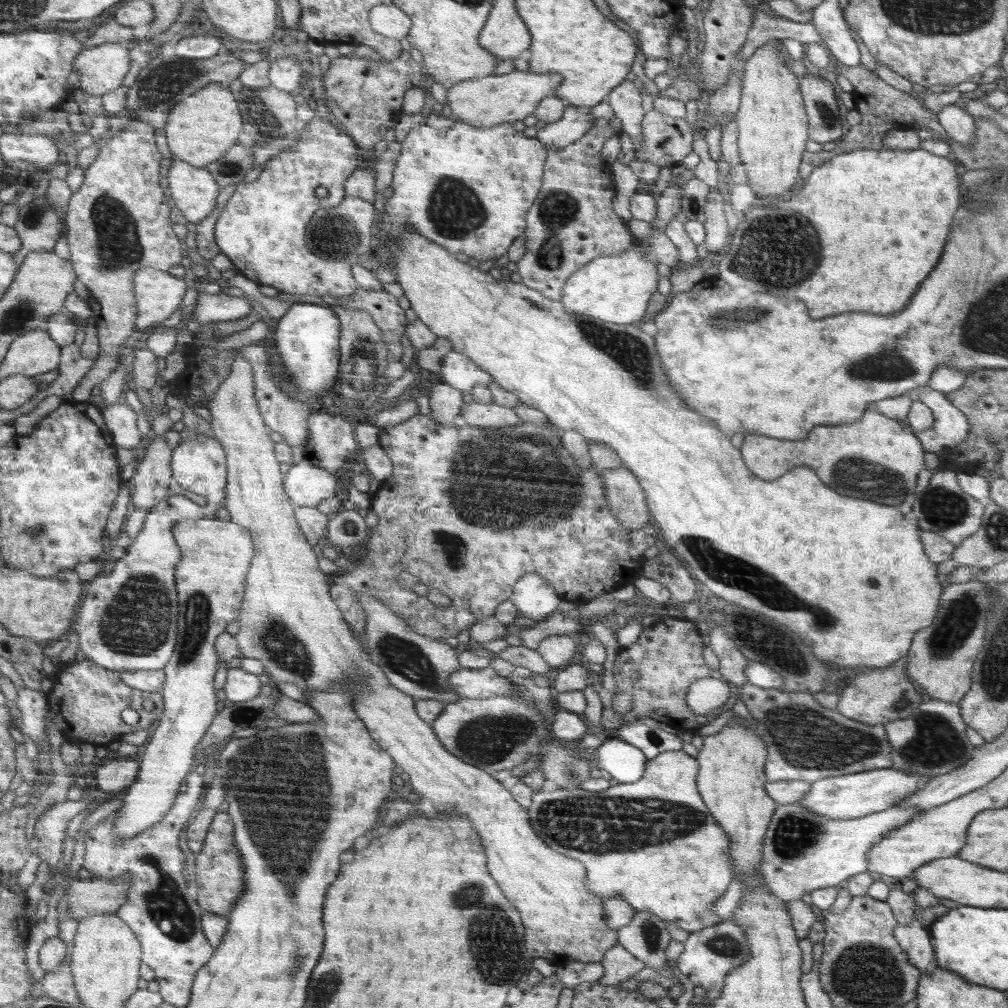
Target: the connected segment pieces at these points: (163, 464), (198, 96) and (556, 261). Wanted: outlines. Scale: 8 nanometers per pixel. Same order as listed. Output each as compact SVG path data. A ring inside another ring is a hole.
M166 433L153 440L130 482L135 508L142 507L149 511L160 502L185 491L174 478L174 451Z
M217 83L203 88L202 92L197 92L189 96L188 100L177 104L176 108L171 112L170 122L168 122L166 128L170 148L172 148L175 157L198 168L204 168L209 164L218 162L218 160L224 158L230 152L230 149L236 147L240 142L238 134L242 132L242 120L244 119L240 118L240 110L238 110L240 102L236 98L237 94L232 92L228 85Z
M610 125L594 126L566 147L556 149L554 145L548 146L548 162L545 163L541 192L537 196L536 204L529 208L530 218L524 235L527 257L523 257L518 262L518 274L522 277L521 284L541 292L551 300L560 301L568 278L577 271L581 271L594 259L624 253L632 247L632 233L626 228L624 219L612 212L612 200L618 190L610 180L611 166L608 166L607 162L602 162L602 156L600 156L604 142L612 138L616 131Z

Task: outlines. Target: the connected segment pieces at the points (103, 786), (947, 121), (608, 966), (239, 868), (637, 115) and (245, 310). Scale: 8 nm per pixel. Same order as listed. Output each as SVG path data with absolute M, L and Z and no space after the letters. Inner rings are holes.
M141 759L118 760L101 766L96 771L99 789L109 793L127 792L141 774Z
M961 101L942 107L937 117L939 123L944 127L944 131L954 141L960 143L960 145L972 145L975 119L970 113L964 111Z
M620 943L609 948L602 962L604 974L599 978L600 984L611 984L620 986L620 984L628 979L634 978L634 974L640 972L645 964L632 956Z
M227 812L216 816L206 844L196 858L196 894L202 908L214 914L229 916L245 895L245 861L237 843L237 825Z
M627 81L613 88L605 101L610 104L614 115L621 122L622 131L630 136L635 148L640 148L644 142L642 135L642 120L645 112L642 109L642 90L637 88L633 82Z
M220 292L218 295L200 293L198 307L188 324L192 334L200 332L200 328L208 323L216 324L219 321L235 321L250 315L255 305L246 297L236 298L230 294Z

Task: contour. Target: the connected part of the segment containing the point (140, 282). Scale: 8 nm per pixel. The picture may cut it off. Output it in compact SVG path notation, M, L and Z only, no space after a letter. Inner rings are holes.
M155 267L144 268L140 273L137 273L136 290L139 301L138 309L140 310L137 321L138 330L144 332L145 328L159 326L172 318L180 310L180 306L184 304L189 285L189 278L178 278L178 276L172 276L170 272Z

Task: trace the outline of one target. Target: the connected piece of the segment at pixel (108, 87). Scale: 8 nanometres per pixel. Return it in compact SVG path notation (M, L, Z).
M104 44L92 50L84 50L74 64L74 71L82 73L82 85L75 87L96 96L104 96L124 86L126 76L132 70L132 54L124 44Z

